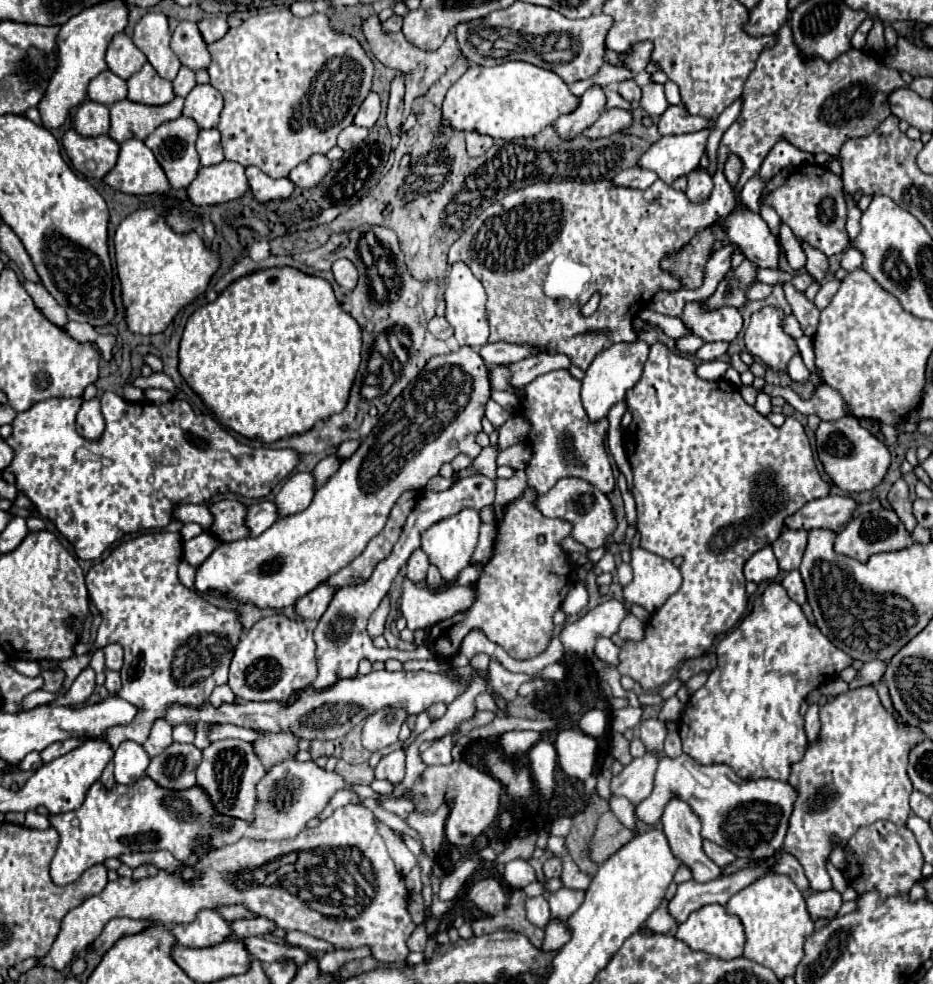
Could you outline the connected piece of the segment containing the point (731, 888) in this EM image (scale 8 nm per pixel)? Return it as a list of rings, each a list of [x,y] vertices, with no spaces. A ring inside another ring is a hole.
[[[753,866],[747,870],[737,870],[729,876],[721,876],[719,880],[707,884],[699,884],[695,880],[683,882],[677,888],[675,898],[669,902],[669,914],[675,918],[677,924],[681,924],[683,920],[687,920],[691,912],[699,910],[701,906],[707,904],[725,906],[737,892],[741,892],[743,888],[747,888],[749,884],[753,884],[771,870],[773,870],[771,866]]]

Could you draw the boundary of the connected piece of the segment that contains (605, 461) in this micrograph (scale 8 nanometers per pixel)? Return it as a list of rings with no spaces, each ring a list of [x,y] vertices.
[[[553,370],[535,378],[523,392],[515,392],[521,398],[521,412],[531,422],[531,432],[527,436],[533,458],[527,466],[527,484],[539,496],[547,494],[561,478],[579,478],[597,486],[603,494],[611,494],[615,488],[615,478],[611,470],[609,456],[605,452],[605,434],[609,422],[591,424],[581,404],[581,382],[575,380],[567,370]]]

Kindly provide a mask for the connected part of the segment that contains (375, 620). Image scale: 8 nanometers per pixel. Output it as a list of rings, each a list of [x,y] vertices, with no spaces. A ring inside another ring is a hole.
[[[387,594],[379,608],[373,612],[373,616],[369,618],[369,624],[367,624],[367,630],[369,630],[369,636],[375,638],[375,636],[381,636],[383,634],[383,626],[385,626],[385,620],[387,620],[387,614],[389,614],[389,606],[391,606],[391,596]]]

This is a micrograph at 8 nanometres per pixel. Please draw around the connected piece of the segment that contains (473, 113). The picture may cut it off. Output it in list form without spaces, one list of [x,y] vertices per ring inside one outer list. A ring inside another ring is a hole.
[[[507,62],[493,68],[471,66],[447,92],[443,102],[443,122],[465,132],[481,132],[491,138],[529,138],[551,126],[559,116],[571,114],[579,106],[569,86],[551,70],[529,62]]]

